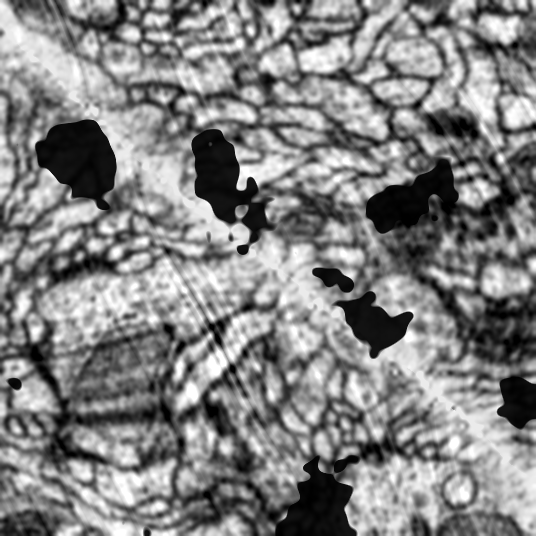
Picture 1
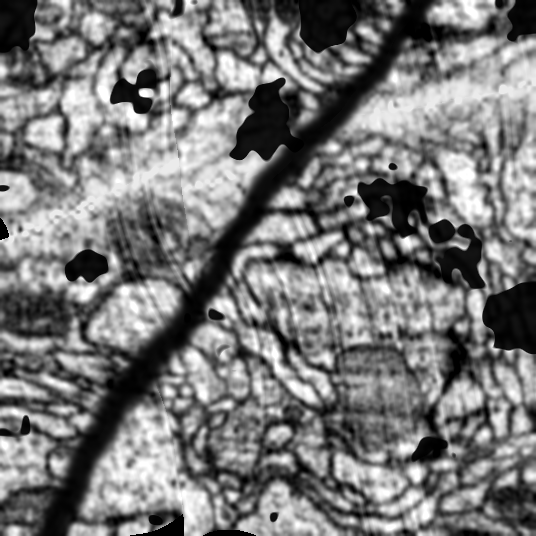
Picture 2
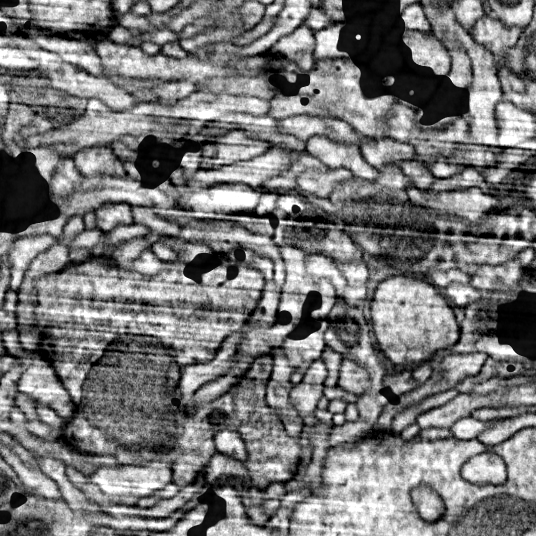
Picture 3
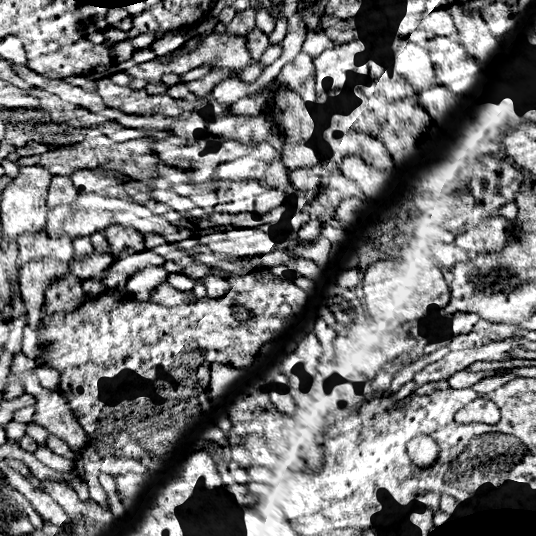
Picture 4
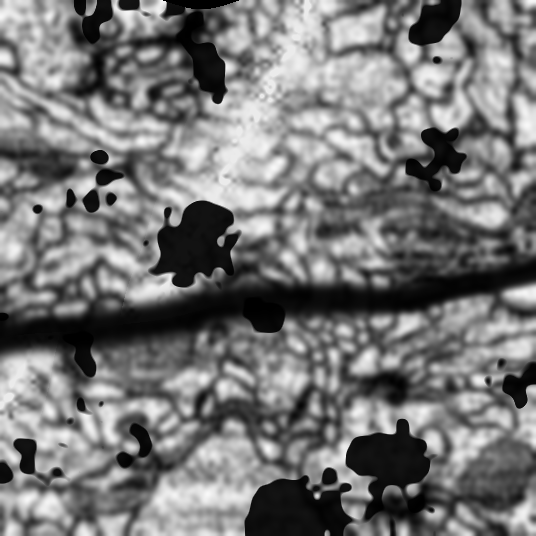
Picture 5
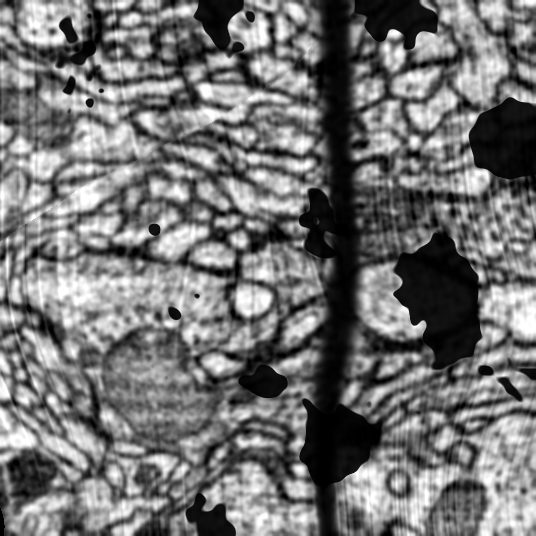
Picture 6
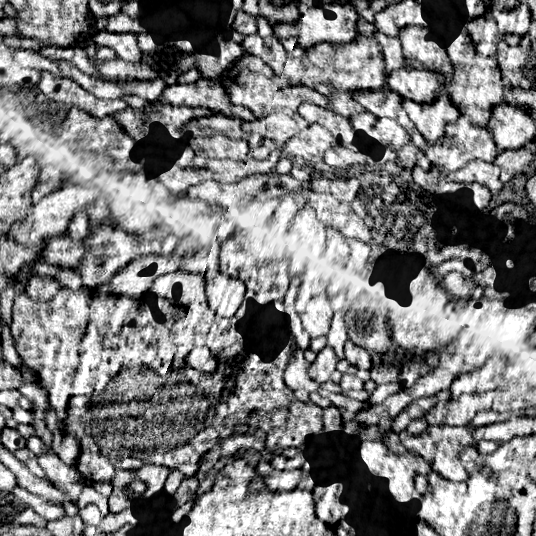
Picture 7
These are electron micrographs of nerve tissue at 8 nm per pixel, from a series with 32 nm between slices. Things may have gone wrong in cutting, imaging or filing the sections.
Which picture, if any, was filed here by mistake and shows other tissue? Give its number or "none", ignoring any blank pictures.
none

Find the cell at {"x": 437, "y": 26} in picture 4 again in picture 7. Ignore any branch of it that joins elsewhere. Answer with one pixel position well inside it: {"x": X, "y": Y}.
{"x": 410, "y": 13}

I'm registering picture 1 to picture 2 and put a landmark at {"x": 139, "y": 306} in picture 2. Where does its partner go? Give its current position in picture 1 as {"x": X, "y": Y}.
{"x": 418, "y": 309}

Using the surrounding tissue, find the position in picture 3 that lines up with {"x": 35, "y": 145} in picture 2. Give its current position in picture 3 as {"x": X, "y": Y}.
{"x": 528, "y": 138}

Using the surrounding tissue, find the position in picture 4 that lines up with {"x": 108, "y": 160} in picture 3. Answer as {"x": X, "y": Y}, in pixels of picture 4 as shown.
{"x": 110, "y": 184}

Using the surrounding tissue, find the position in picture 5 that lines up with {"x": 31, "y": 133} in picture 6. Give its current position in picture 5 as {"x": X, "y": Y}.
{"x": 35, "y": 168}

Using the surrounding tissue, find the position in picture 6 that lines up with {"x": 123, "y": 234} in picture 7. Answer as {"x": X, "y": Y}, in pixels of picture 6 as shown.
{"x": 166, "y": 203}

